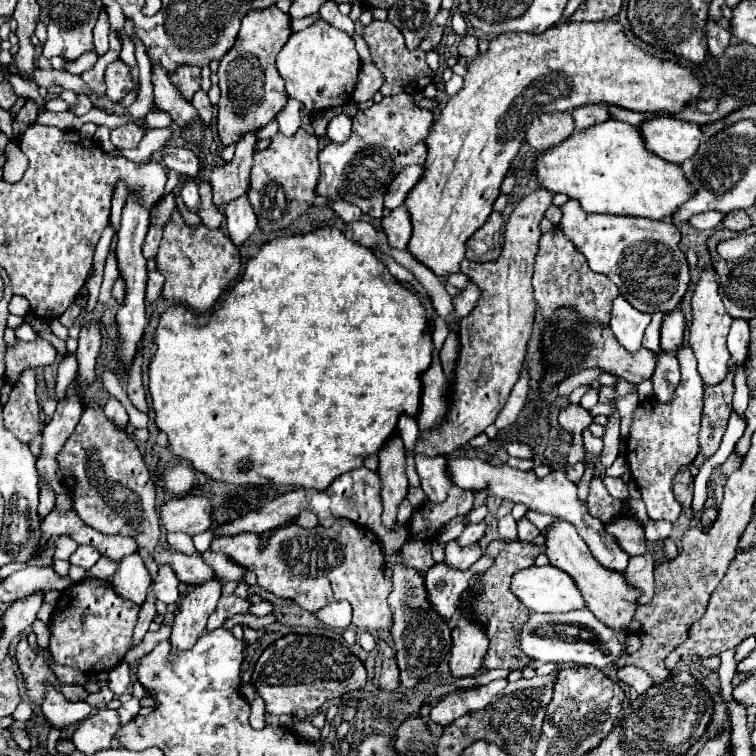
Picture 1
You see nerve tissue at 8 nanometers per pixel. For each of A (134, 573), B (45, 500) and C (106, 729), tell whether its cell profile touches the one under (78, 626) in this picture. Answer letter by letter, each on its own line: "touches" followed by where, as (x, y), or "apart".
A: touches (121, 596)
B: apart
C: apart

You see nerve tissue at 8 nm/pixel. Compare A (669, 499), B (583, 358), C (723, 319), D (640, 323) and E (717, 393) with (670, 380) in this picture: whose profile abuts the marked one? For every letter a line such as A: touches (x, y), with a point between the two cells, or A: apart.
A: touches (676, 385)
B: touches (654, 367)
C: apart
D: apart
E: apart

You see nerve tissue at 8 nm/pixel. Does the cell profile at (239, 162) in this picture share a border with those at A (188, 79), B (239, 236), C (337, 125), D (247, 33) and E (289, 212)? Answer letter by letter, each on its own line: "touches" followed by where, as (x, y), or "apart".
A: apart
B: touches (234, 198)
C: apart
D: touches (245, 134)
E: touches (250, 170)

